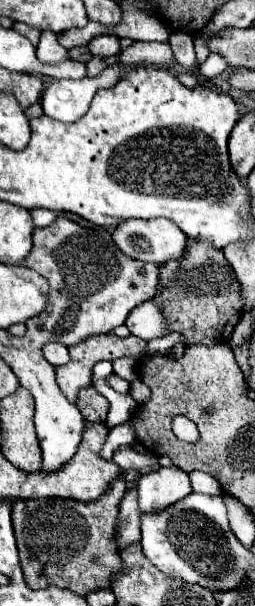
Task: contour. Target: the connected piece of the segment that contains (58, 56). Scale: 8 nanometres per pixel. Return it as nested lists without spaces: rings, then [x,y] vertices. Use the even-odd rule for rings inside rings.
[[[42,32],[42,38],[40,38],[40,44],[38,44],[36,52],[40,56],[40,62],[52,64],[52,66],[58,64],[58,62],[68,60],[68,50],[62,48],[56,42],[56,34],[52,34],[52,32]]]

